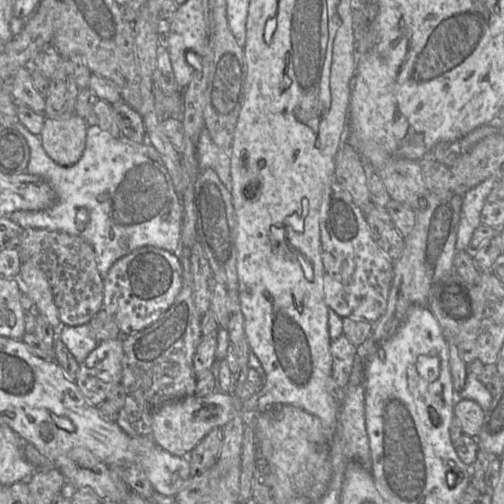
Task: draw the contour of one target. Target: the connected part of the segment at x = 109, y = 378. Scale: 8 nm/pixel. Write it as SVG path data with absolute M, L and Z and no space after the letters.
M123 339L99 342L79 364L75 380L89 403L98 407L107 400L111 389L122 379Z

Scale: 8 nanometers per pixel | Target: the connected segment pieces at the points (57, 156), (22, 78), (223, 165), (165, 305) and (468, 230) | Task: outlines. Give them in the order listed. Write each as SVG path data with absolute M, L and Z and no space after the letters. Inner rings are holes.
M76 114L67 118L46 117L40 134L42 146L48 156L61 166L72 166L83 155L88 124Z
M20 68L9 82L9 91L17 104L23 104L37 113L45 112L46 100L35 88L31 69Z
M204 128L197 144L197 159L200 170L213 169L221 182L230 190L231 187L231 156L230 150L219 148L211 140L209 132Z
M144 246L118 259L104 280L103 309L112 315L123 336L139 332L156 322L174 303L183 283L177 254Z
M489 178L470 189L463 198L456 251L470 250L475 230L482 225L481 212L485 201L499 179Z

